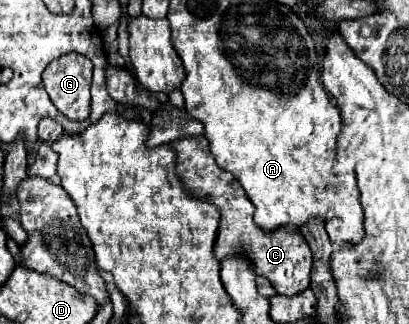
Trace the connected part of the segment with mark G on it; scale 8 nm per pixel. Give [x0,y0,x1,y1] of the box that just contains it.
[42,54,90,120]

